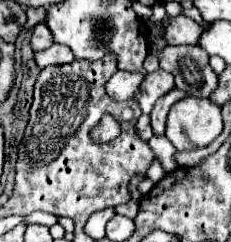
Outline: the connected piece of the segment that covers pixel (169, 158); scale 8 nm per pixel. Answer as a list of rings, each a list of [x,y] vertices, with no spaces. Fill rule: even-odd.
[[[153,136],[148,141],[151,149],[155,152],[155,158],[159,159],[164,168],[177,168],[178,165],[174,161],[176,153],[175,147],[165,136]]]

